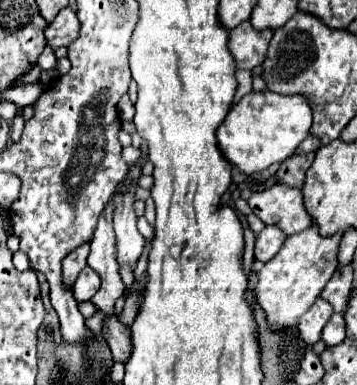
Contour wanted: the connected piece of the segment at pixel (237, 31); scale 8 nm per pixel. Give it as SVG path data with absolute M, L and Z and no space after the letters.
M247 19L241 25L237 25L235 29L231 29L229 33L231 33L229 49L233 51L237 69L253 69L263 63L267 49L269 49L269 41L273 37L273 29L257 31L257 29L253 29L251 21Z

